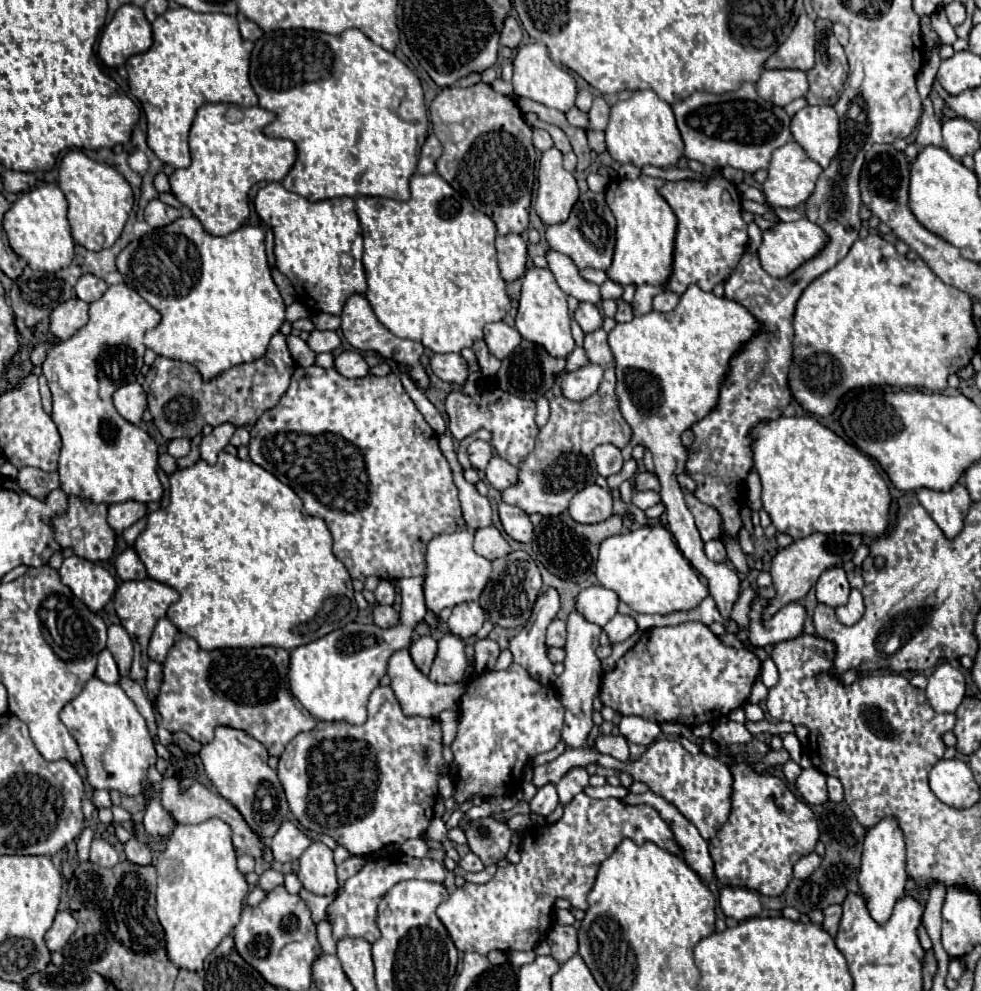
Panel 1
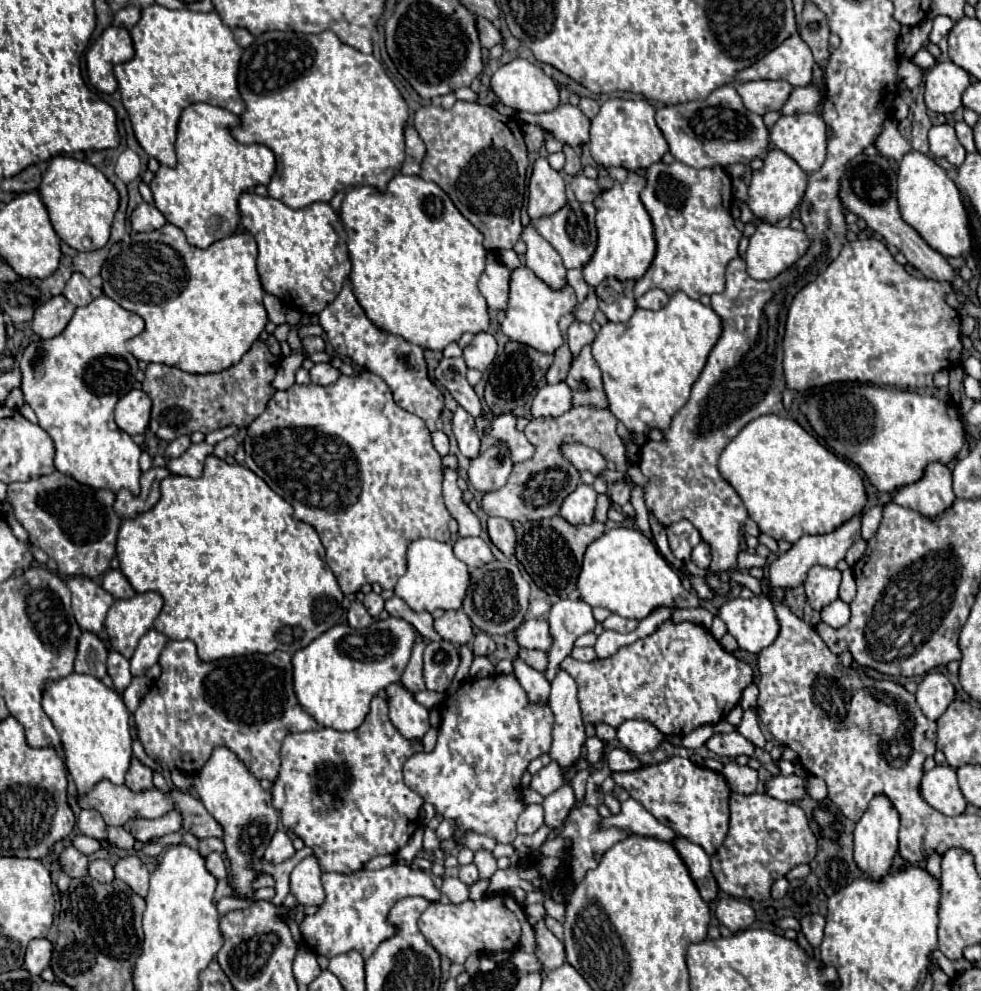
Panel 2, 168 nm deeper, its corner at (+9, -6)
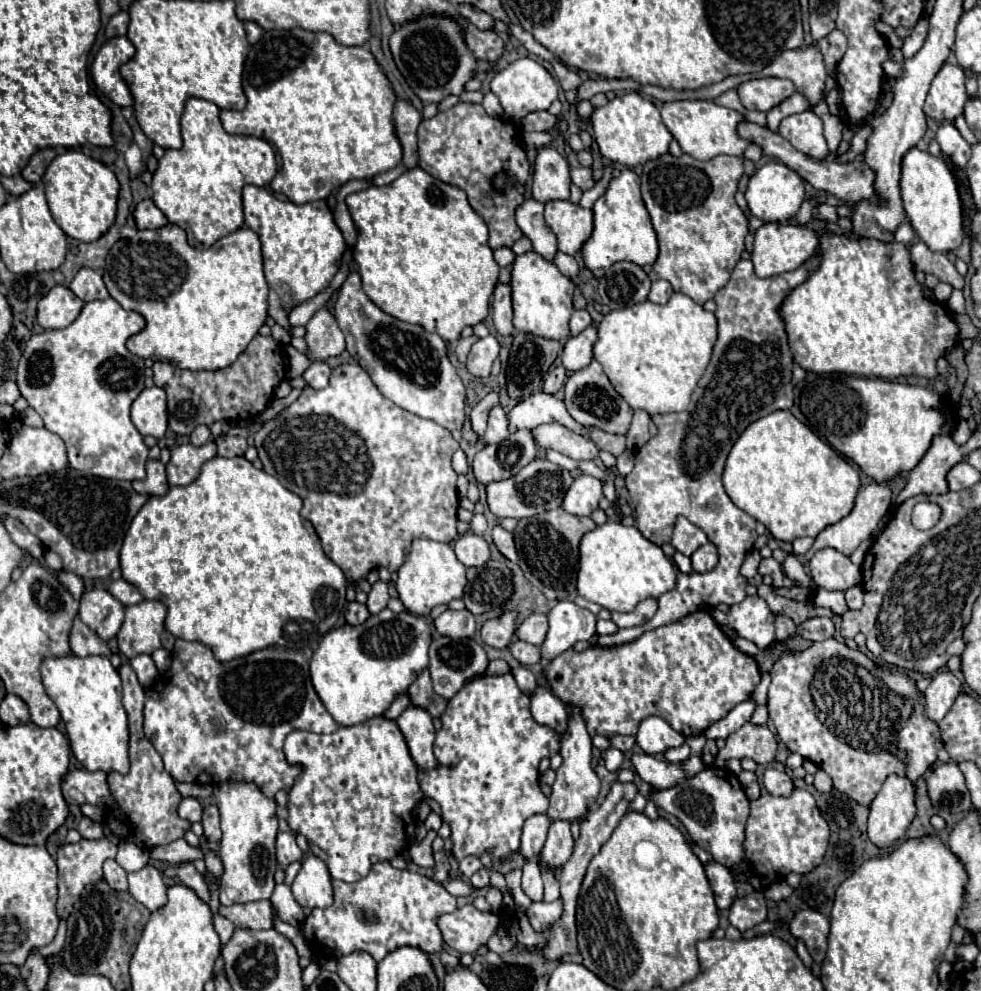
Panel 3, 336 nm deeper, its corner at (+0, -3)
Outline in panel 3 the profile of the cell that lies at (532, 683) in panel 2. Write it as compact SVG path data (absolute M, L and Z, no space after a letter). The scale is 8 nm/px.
M537 688L531 696L531 714L535 722L551 726L557 734L567 730L567 706L545 688Z

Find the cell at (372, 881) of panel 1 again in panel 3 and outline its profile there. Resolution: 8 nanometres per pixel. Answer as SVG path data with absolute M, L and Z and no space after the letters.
M377 862L371 872L357 882L333 880L333 904L329 908L315 908L303 922L303 936L307 946L325 958L341 958L351 952L369 952L375 962L381 962L389 952L399 946L415 946L425 954L439 954L441 962L455 970L459 958L451 956L443 948L441 930L437 918L449 914L457 908L455 898L431 878L409 872L395 870L389 862Z

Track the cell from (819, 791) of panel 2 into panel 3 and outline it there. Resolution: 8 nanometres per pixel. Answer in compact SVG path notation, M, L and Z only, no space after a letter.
M817 770L817 774L815 774L815 784L813 784L819 792L831 792L831 788L833 788L833 784L831 784L831 778L823 772L823 770Z

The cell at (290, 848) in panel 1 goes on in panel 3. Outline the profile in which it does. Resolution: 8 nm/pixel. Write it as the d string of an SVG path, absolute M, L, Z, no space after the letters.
M279 832L277 834L277 862L281 866L289 866L295 860L301 860L303 852L295 842L295 836L291 832Z

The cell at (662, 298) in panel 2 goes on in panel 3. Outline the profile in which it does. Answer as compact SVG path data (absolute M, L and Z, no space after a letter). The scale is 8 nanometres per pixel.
M655 280L655 282L651 284L649 300L651 300L653 304L665 304L665 302L671 298L671 294L673 294L673 288L671 288L671 284L669 284L667 280Z

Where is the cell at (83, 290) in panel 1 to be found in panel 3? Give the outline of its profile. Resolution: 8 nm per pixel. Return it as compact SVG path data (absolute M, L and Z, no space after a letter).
M81 268L71 286L69 286L77 298L81 298L83 302L91 302L91 300L105 300L109 296L105 284L103 284L103 278L101 274L97 274L95 270L91 268Z

